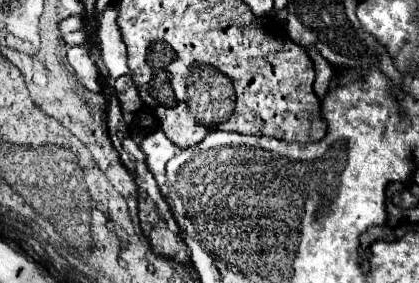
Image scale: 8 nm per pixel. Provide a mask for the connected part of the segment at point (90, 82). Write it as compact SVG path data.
M89 44L69 48L67 60L69 60L69 64L73 66L73 70L75 70L79 82L81 82L87 90L99 92L99 82L97 82L99 70L97 70L97 64L95 64L97 60L95 60L95 56L91 54Z

